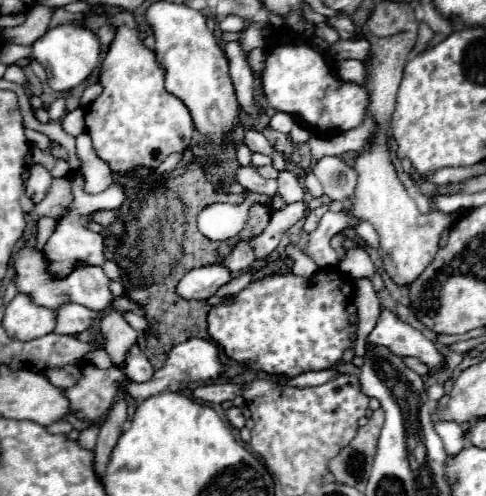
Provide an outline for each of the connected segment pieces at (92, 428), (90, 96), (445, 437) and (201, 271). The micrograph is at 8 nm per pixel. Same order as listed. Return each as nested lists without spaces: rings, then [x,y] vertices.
[[[90,424],[86,430],[80,432],[78,442],[80,442],[80,446],[84,446],[84,448],[94,448],[96,438],[98,438],[98,424]]]
[[[98,84],[88,86],[88,88],[84,90],[82,98],[80,98],[80,108],[88,108],[88,106],[90,106],[98,96],[100,96],[100,92],[102,92],[102,86],[98,86]]]
[[[436,420],[434,422],[436,434],[442,438],[446,452],[452,456],[460,452],[466,446],[466,436],[462,432],[462,426],[458,422],[448,422],[448,420]]]
[[[204,266],[190,270],[178,284],[176,292],[186,300],[206,300],[216,294],[218,288],[228,284],[232,280],[232,274],[224,266]]]

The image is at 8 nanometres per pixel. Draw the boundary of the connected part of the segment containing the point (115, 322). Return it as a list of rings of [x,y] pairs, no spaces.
[[[116,310],[100,320],[100,330],[104,334],[104,344],[110,360],[116,368],[122,370],[128,350],[136,344],[136,330]]]

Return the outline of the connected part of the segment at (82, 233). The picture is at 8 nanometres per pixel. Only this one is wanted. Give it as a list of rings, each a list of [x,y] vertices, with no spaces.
[[[74,174],[72,178],[72,204],[66,208],[64,216],[58,218],[58,226],[48,238],[48,242],[42,248],[44,260],[48,262],[48,272],[52,278],[66,278],[72,274],[72,270],[78,264],[86,266],[104,266],[106,254],[104,254],[104,236],[98,232],[92,232],[88,226],[92,224],[92,216],[102,210],[118,210],[126,202],[126,192],[124,186],[120,184],[110,184],[104,192],[100,194],[88,194],[84,190],[84,178],[80,174]]]

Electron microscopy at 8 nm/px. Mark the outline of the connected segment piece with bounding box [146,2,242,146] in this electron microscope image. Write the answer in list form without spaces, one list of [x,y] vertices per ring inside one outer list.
[[[154,2],[146,18],[156,36],[156,56],[166,68],[166,90],[180,98],[192,114],[196,130],[210,146],[224,146],[224,138],[238,126],[242,108],[230,78],[230,64],[206,26],[206,16],[186,4]]]

